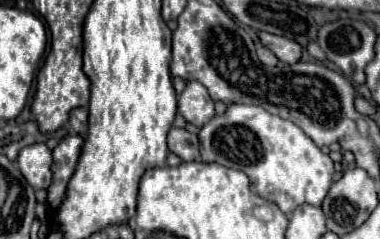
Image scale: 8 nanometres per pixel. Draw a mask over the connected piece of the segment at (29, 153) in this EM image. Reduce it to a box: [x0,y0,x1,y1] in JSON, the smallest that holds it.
[17,144,51,188]

